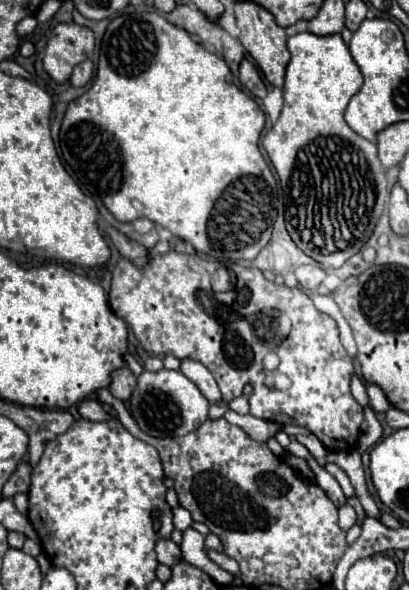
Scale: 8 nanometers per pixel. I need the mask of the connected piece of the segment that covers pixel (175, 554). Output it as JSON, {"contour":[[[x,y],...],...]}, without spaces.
{"contour":[[[159,538],[155,544],[155,552],[157,552],[157,560],[165,566],[173,566],[175,562],[181,560],[181,550],[175,542],[171,542],[169,538]]]}

